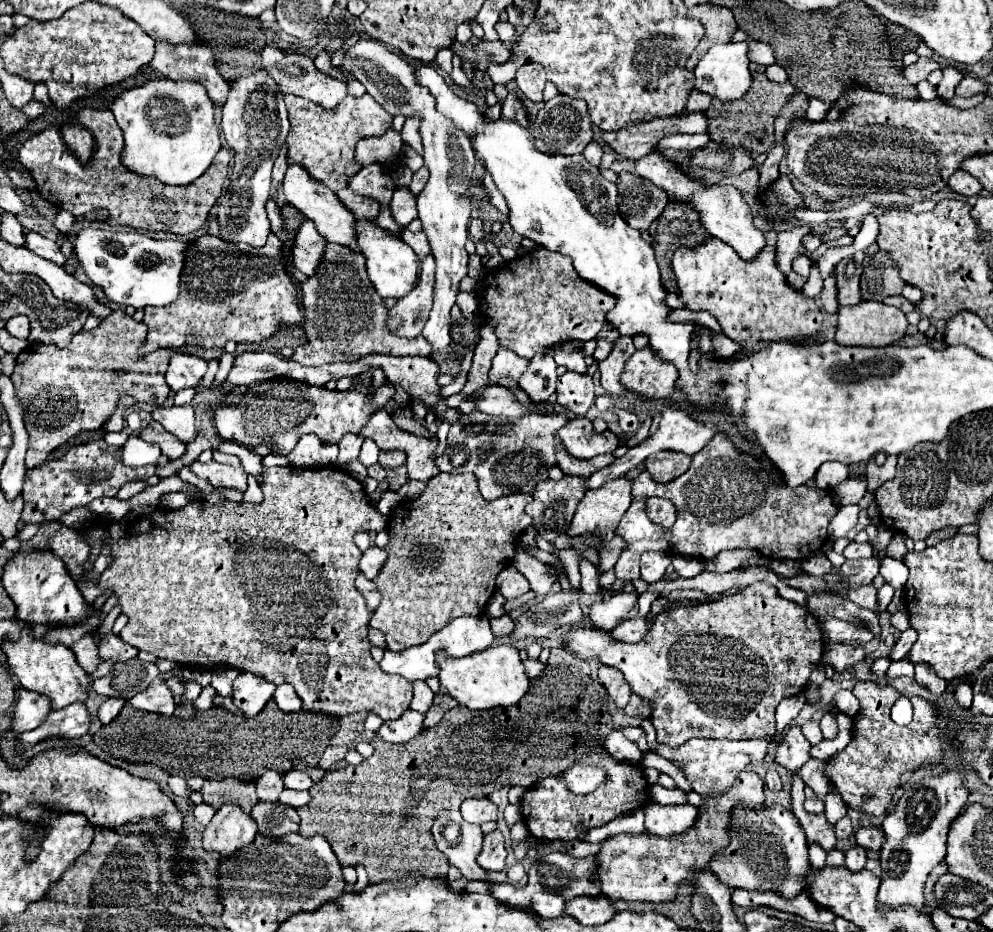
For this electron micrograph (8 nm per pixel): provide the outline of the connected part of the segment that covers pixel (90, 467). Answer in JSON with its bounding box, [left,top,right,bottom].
[22,440,156,524]

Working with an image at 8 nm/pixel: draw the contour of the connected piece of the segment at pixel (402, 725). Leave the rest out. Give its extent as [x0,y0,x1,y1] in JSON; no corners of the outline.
[376,710,424,742]

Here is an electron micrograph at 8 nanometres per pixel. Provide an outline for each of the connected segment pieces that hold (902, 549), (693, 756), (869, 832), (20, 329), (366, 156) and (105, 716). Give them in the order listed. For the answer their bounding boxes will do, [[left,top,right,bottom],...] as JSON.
[[886,534,906,560],[656,736,772,796],[854,826,884,852],[4,316,28,340],[356,130,402,166],[98,698,124,724]]

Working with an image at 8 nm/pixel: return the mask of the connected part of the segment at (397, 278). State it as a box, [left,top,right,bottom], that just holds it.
[360,218,420,300]

